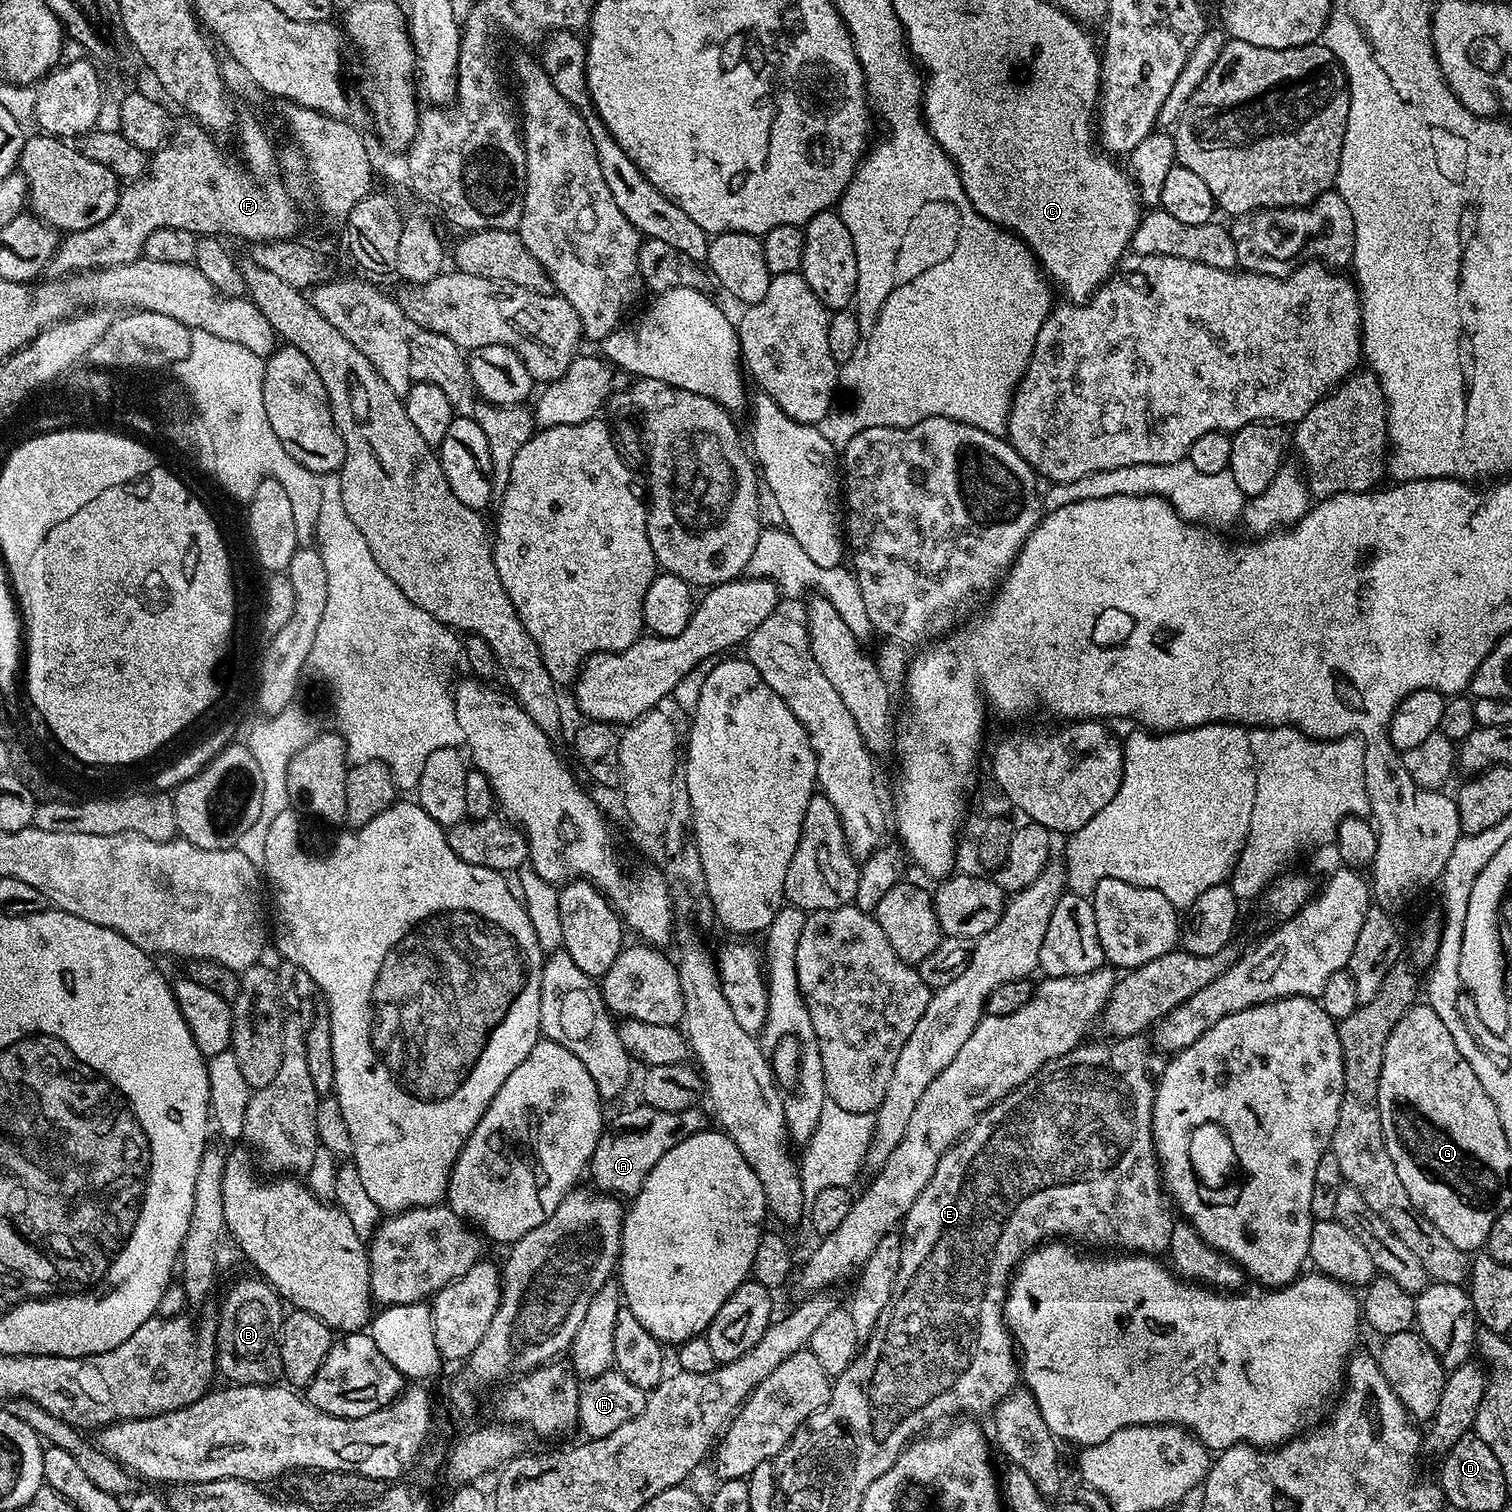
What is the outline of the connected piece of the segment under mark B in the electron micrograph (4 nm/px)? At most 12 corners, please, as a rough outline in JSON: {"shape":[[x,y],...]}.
{"shape":[[267,1280],[234,1281],[214,1324],[216,1367],[232,1384],[284,1371],[286,1304]]}

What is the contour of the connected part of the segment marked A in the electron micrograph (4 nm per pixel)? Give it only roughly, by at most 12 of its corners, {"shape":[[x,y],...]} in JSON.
{"shape":[[637,1103],[611,1117],[590,1161],[599,1191],[634,1198],[710,1116]]}

